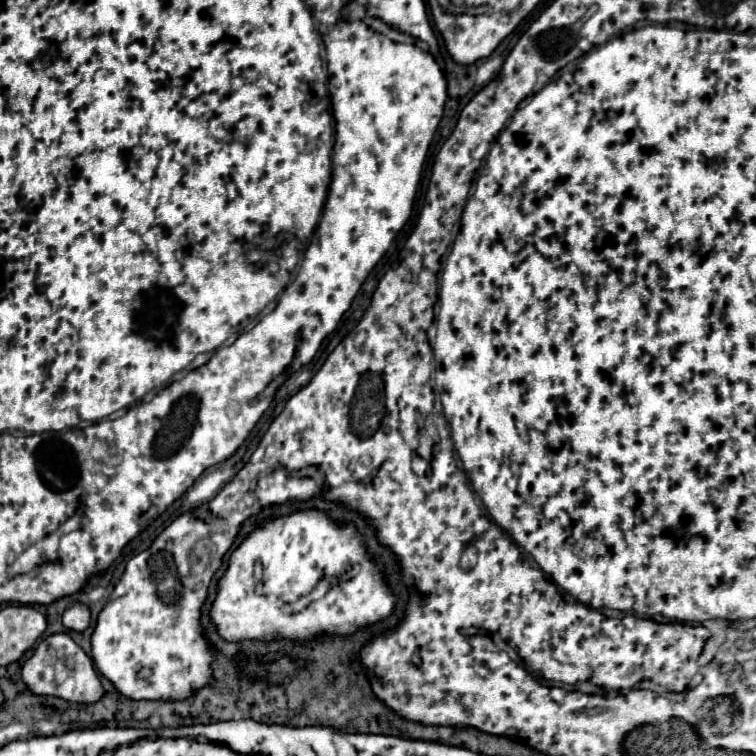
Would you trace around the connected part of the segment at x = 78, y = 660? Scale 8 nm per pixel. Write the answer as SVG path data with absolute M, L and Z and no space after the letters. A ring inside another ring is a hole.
M54 633L44 637L34 649L32 657L24 661L22 679L36 695L56 695L72 703L94 703L104 695L92 659L72 641L68 633Z

